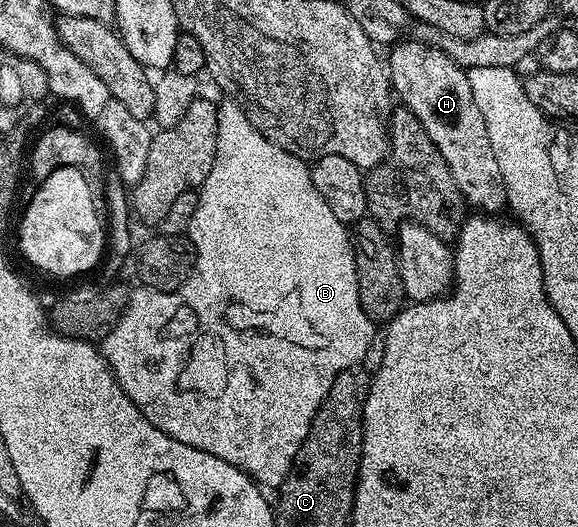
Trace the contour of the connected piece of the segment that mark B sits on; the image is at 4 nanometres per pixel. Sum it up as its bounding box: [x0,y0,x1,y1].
[102,101,378,489]

